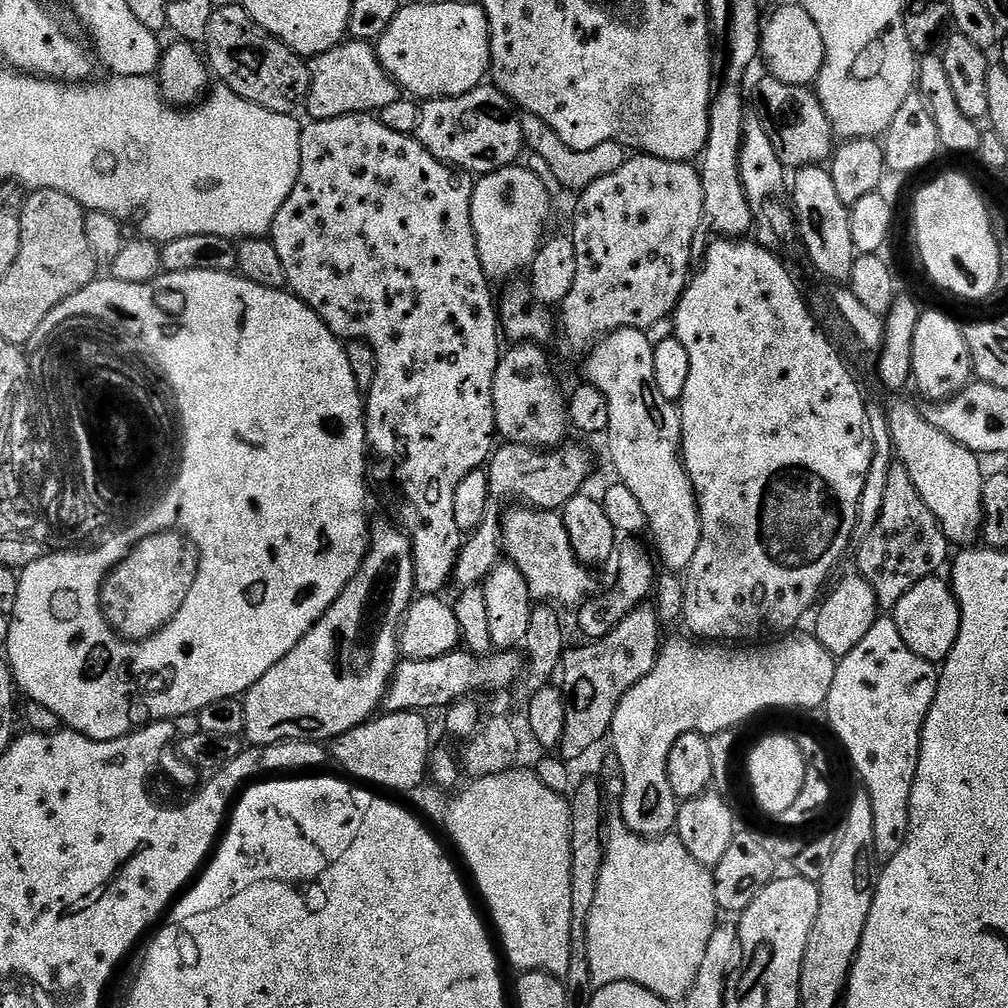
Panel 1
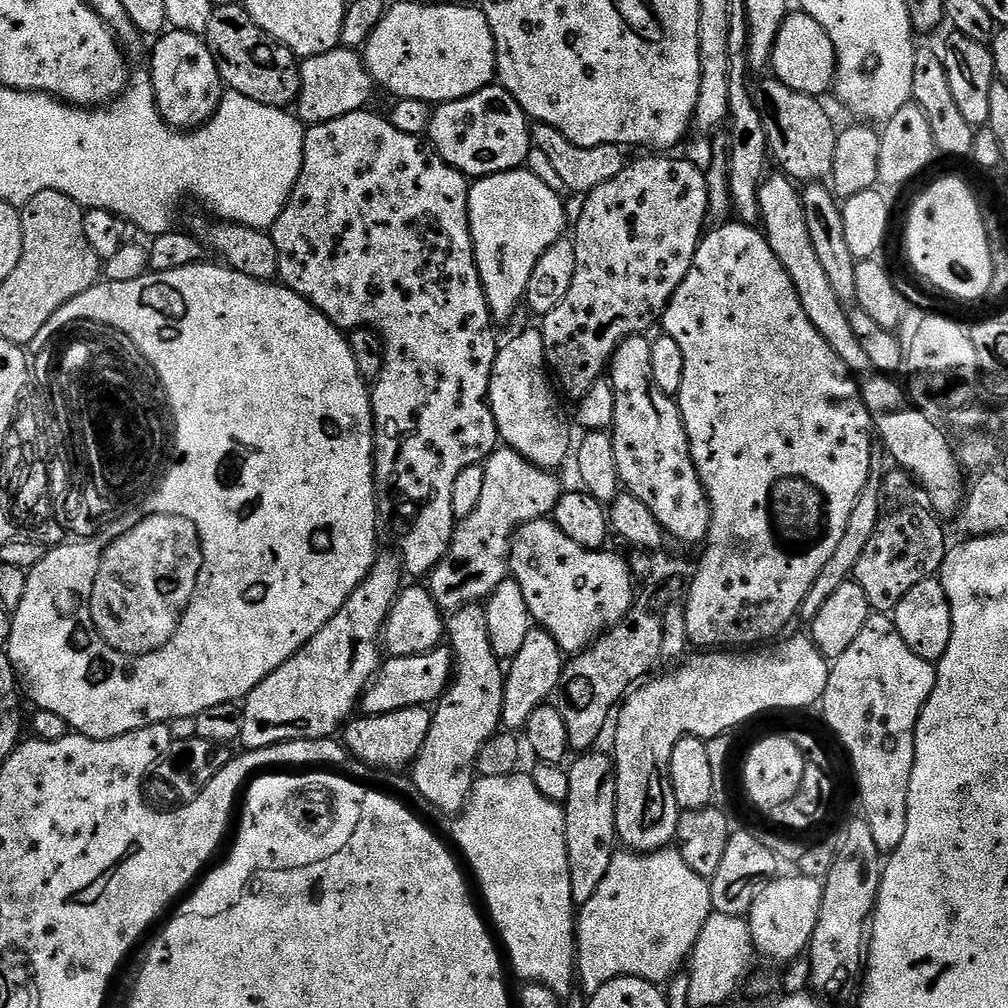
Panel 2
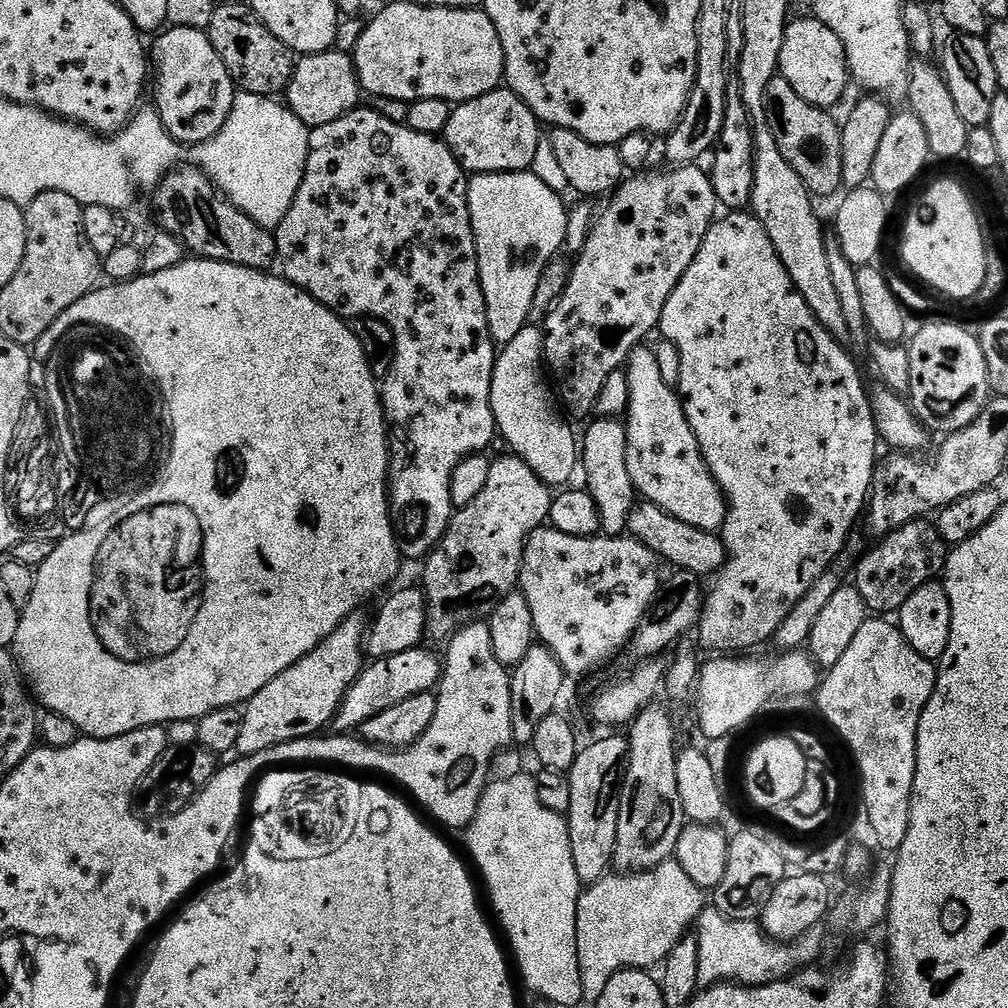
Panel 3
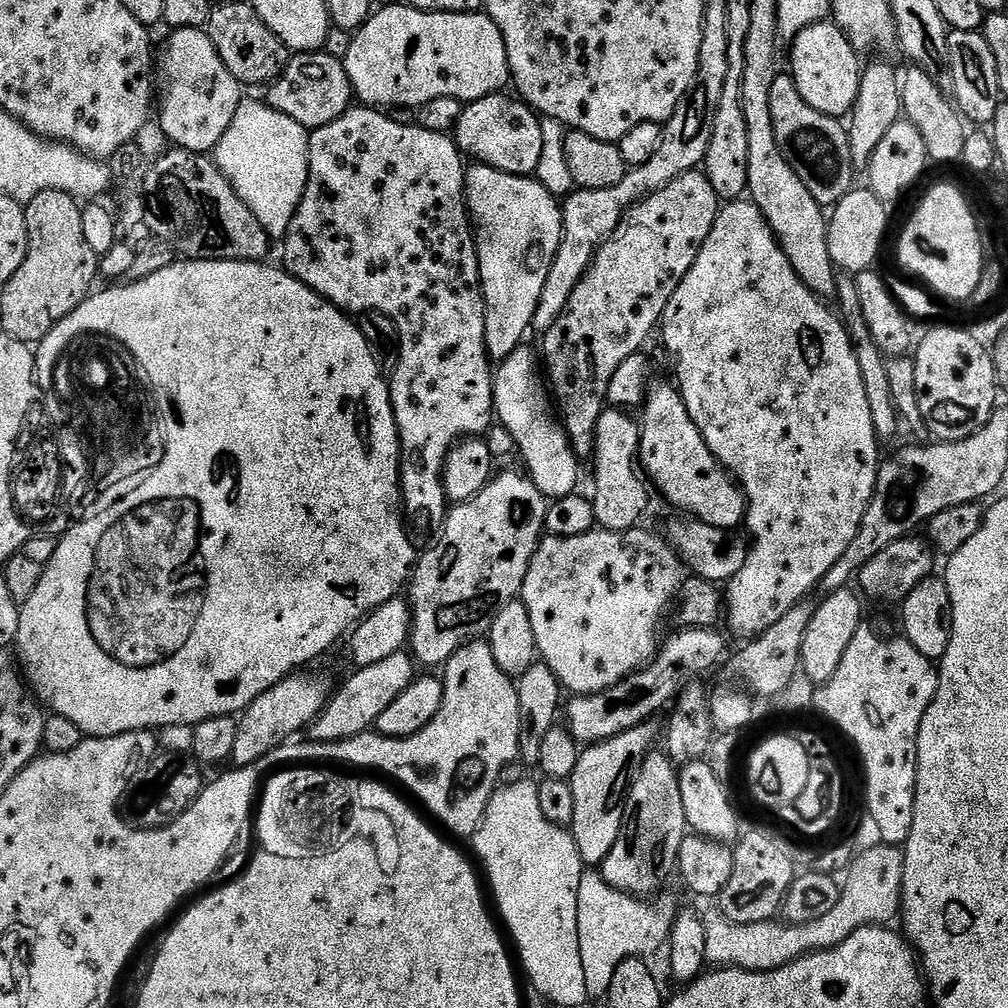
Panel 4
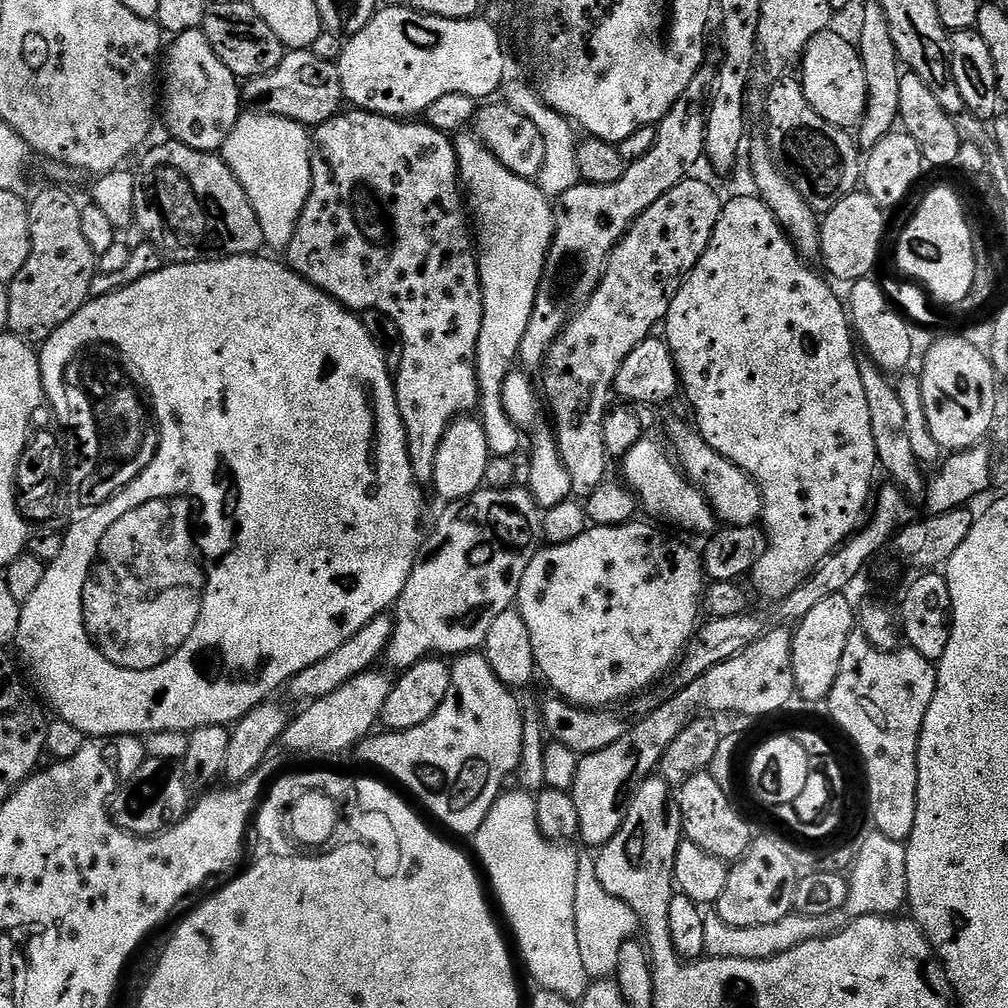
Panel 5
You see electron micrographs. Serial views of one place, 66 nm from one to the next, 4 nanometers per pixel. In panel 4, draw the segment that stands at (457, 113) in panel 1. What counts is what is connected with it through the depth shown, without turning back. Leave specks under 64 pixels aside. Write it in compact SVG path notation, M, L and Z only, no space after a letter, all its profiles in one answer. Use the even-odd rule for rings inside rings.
M504 95L483 96L461 107L454 129L456 147L476 164L531 177L538 166L538 158L542 158L542 120L523 100Z

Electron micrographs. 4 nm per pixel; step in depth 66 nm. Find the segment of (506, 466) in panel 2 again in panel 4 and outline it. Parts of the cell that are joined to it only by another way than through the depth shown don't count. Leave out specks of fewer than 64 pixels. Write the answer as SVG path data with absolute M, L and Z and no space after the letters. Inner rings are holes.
M523 471L520 472L493 475L477 496L461 504L452 504L438 529L440 537L436 545L419 553L410 577L410 652L417 665L447 664L463 644L483 637L498 610L523 593L526 570L546 532L544 519L550 500Z

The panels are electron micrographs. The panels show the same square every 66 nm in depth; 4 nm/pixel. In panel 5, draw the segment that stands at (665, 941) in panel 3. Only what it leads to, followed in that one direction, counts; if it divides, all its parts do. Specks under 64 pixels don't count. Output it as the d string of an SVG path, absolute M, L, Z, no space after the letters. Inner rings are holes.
M586 858L579 862L578 880L575 883L575 928L583 969L588 978L595 981L615 975L618 950L639 931L637 915L620 899L603 890L602 884L592 876L592 864Z

